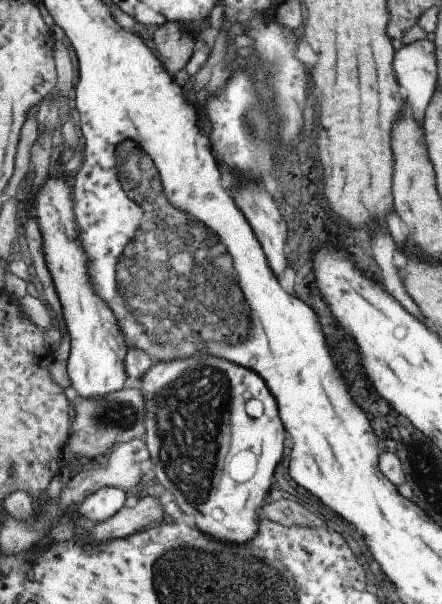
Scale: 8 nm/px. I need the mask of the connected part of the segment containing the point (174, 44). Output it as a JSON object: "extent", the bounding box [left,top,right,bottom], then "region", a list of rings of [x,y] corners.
{"extent":[152,21,197,75],"region":[[[172,21],[156,26],[152,41],[156,57],[164,63],[164,69],[170,75],[174,75],[176,69],[180,71],[186,65],[186,61],[197,47],[196,37]]]}

